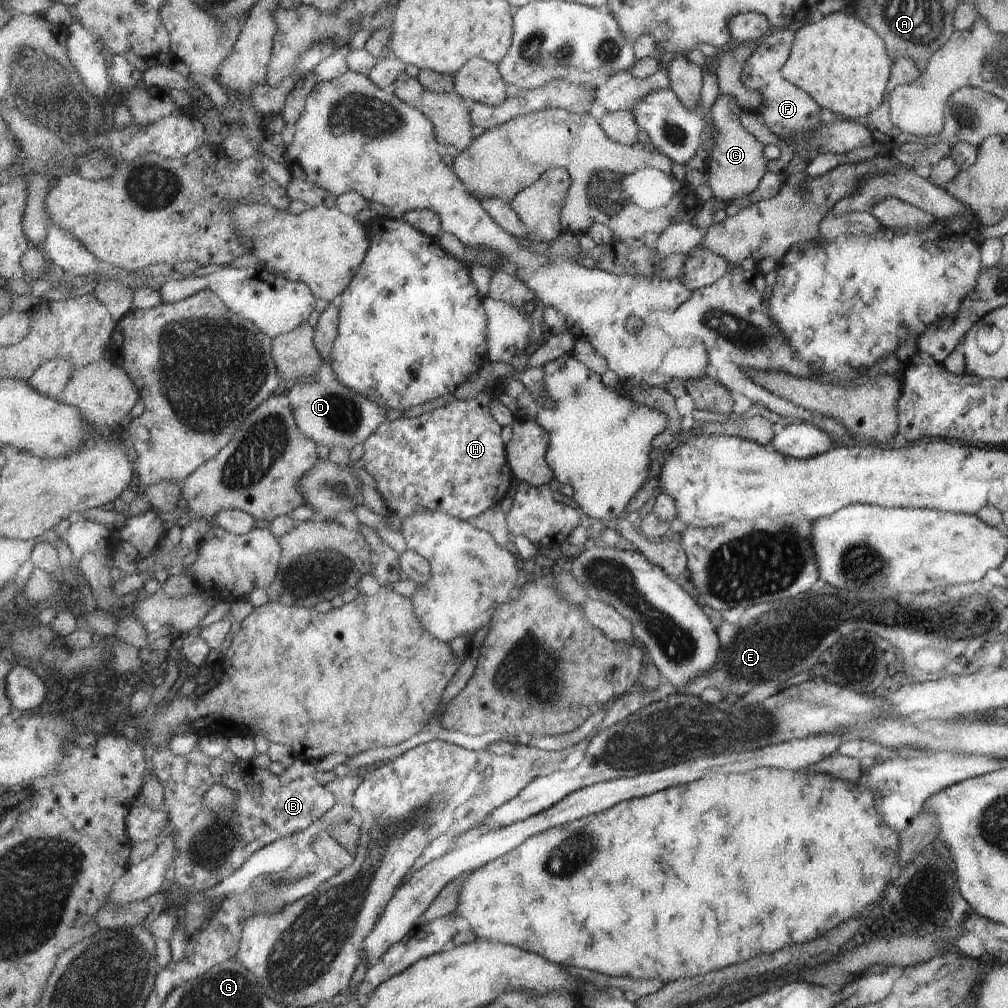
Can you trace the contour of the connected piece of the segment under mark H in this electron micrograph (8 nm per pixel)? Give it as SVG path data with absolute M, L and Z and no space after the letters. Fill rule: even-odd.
M489 392L463 401L455 398L450 404L431 410L417 418L403 418L379 426L364 443L361 466L373 476L379 493L393 514L401 520L417 512L440 511L458 520L470 521L497 507L511 488L514 473L510 468L501 426L491 414Z

